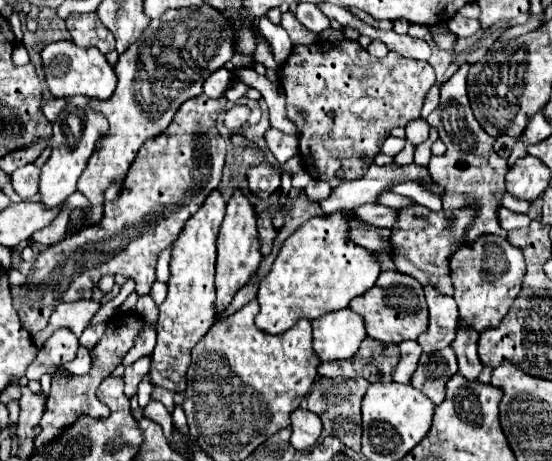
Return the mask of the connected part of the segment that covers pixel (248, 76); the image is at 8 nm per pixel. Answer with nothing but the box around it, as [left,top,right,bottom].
[236,69,296,133]

